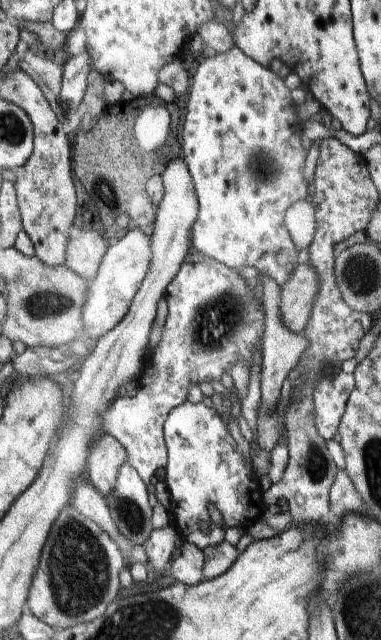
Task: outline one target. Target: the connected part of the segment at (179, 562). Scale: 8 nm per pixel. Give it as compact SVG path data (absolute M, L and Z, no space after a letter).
M183 540L180 550L176 553L166 573L172 576L177 583L196 586L203 578L204 556L195 544Z

